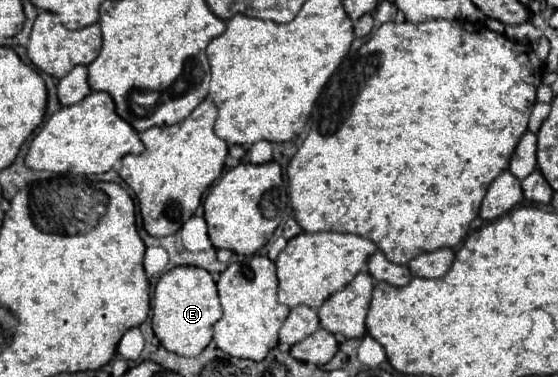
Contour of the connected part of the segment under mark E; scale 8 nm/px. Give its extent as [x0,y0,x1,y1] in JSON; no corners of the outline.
[153,267,221,355]

